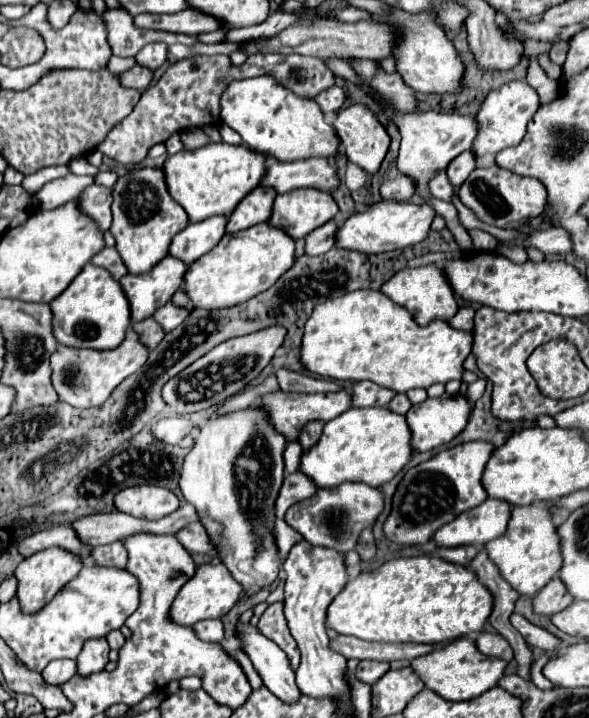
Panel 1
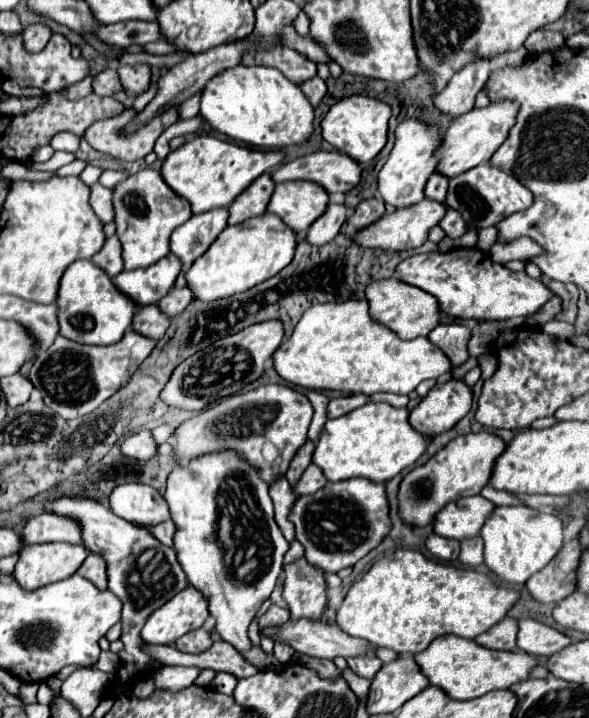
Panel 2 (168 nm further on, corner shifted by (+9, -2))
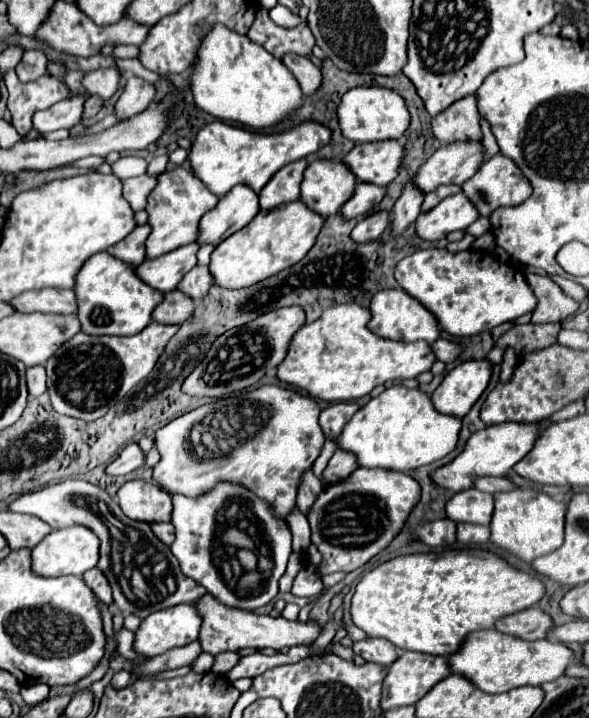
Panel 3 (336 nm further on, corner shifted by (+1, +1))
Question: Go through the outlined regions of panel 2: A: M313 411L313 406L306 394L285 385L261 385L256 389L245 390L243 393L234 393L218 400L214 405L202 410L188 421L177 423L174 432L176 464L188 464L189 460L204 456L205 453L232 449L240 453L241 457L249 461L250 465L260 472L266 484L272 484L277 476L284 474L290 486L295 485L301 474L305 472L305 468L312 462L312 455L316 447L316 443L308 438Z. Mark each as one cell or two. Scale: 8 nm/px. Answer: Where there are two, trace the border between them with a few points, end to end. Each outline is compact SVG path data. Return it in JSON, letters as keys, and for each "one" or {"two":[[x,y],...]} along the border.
{"A":{"two":[[308,438],[294,453],[285,473]]}}

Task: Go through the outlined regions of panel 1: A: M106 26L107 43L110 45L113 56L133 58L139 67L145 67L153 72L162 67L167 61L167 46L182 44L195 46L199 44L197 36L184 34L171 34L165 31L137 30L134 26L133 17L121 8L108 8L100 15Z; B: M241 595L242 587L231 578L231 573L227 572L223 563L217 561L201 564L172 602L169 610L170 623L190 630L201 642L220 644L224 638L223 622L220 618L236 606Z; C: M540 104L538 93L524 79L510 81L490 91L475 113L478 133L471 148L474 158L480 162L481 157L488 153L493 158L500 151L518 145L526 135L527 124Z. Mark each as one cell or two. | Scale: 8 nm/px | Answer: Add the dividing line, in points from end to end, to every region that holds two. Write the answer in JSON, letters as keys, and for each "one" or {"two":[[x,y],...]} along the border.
{"A":{"two":[[167,45],[163,42],[148,43],[133,58]]},"B":{"two":[[219,618],[198,620],[189,629]]},"C":"one"}

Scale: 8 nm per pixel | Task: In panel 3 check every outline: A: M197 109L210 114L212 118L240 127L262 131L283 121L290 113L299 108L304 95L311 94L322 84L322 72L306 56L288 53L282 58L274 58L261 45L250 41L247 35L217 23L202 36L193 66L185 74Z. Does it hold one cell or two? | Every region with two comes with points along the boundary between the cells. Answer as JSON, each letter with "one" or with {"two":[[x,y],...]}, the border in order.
{"A":{"two":[[280,59],[293,77],[304,94]]}}

